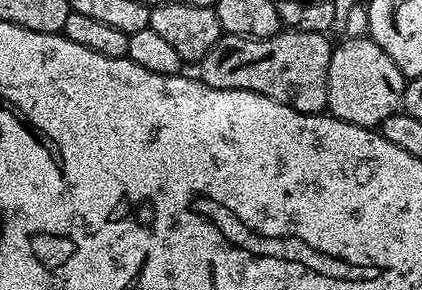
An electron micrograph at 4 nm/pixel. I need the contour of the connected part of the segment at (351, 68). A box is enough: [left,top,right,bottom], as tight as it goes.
[326,36,406,128]

